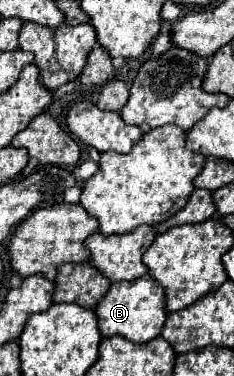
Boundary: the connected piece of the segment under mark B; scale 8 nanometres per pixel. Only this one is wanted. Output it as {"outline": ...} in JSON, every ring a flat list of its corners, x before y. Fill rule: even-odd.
{"outline":[[142,276,132,282,114,282,94,310,98,316,98,330,104,338,124,336,134,344,148,342,162,330,162,324,166,320,164,302,166,298,162,288,156,284,156,280,150,280,150,276]]}

